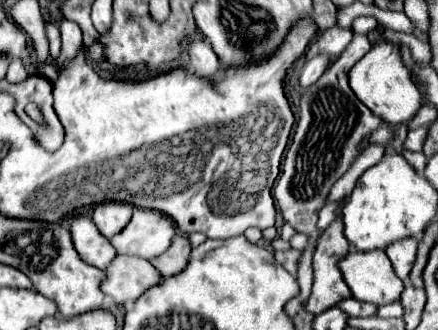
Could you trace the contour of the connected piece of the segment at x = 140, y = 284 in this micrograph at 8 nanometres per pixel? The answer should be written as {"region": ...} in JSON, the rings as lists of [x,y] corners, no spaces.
{"region":[[[117,254],[117,258],[113,258],[111,266],[107,266],[105,270],[101,292],[123,304],[127,300],[137,300],[147,288],[151,288],[159,280],[159,272],[151,266],[149,260]]]}

